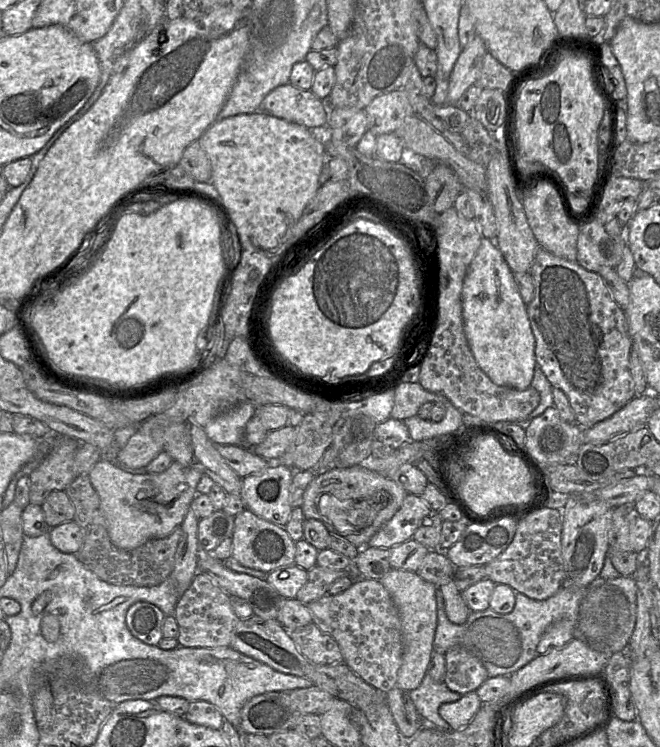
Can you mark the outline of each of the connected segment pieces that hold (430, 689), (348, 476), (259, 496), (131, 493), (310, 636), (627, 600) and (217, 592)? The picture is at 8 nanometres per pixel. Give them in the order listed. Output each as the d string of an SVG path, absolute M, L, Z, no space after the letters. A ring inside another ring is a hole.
M428 673L425 674L419 687L409 691L409 697L423 721L443 731L453 730L450 730L449 724L440 716L440 706L456 702L461 696L451 691L444 681L434 681Z
M359 464L353 466L336 466L324 473L317 473L314 479L307 486L303 495L303 504L301 506L304 519L317 519L323 522L326 529L332 535L339 535L358 548L367 546L371 537L380 529L380 527L389 521L400 509L407 492L394 480L386 475L367 469ZM330 493L339 500L365 500L371 506L371 514L364 522L357 521L354 529L348 529L344 532L337 530L326 516L319 513L318 499L320 494ZM374 495L383 495L384 502L373 503Z
M270 464L259 473L242 479L241 498L256 516L285 526L290 518L290 485L294 470L284 464Z
M101 458L88 473L100 498L108 535L119 549L132 550L151 539L165 538L181 526L198 494L196 487L203 476L199 470L176 461L160 473L132 473L112 459Z
M313 622L289 631L289 636L302 655L312 664L332 665L343 662L337 642Z
M610 552L604 559L600 576L587 586L564 584L556 594L544 600L514 592L515 606L510 613L500 614L489 607L484 611L470 611L465 623L454 624L447 618L444 599L438 588L433 651L445 654L453 647L461 647L478 658L489 677L509 676L538 655L536 648L541 636L553 622L561 619L572 622L574 639L608 657L628 648L637 619L637 586L633 576L621 576L615 569Z
M197 572L189 588L177 602L174 617L178 625L178 645L186 648L229 647L240 620L233 611L229 595L206 573Z

